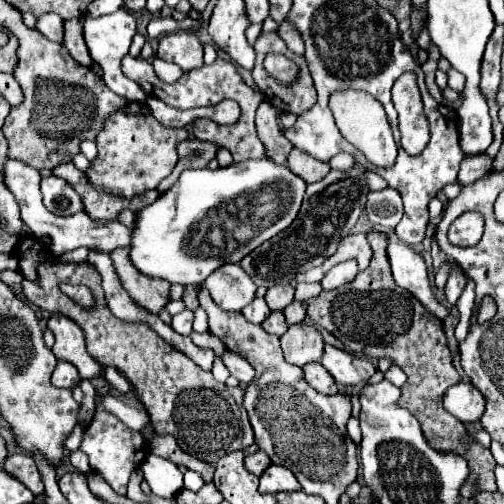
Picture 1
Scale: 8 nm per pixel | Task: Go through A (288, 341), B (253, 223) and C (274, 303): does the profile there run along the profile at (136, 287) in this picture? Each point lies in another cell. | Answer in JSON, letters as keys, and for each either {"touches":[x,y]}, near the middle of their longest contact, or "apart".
{"A":"apart","B":{"touches":[143,272]},"C":"apart"}

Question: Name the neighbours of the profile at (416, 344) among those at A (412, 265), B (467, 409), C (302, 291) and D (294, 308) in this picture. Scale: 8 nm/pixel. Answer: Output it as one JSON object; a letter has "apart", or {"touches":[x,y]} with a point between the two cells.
{"A":{"touches":[405,288]},"B":{"touches":[446,408]},"C":{"touches":[314,297]},"D":{"touches":[306,310]}}

